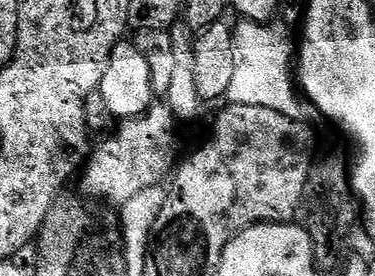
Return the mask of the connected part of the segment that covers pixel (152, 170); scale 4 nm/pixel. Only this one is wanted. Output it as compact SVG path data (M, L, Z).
M166 102L152 103L144 115L124 119L120 124L123 125L108 140L100 142L99 149L96 152L94 149L90 153L89 159L86 161L86 164L88 162L87 173L83 176L83 188L92 196L90 199L92 201L104 200L107 206L115 206L111 204L116 204L116 206L127 204L133 197L140 196L141 193L159 186L155 184L162 182L163 175L167 171L169 171L168 173L172 171L171 155L175 152L175 127L177 127L177 121Z

